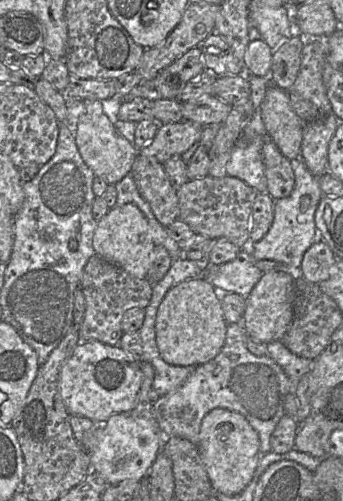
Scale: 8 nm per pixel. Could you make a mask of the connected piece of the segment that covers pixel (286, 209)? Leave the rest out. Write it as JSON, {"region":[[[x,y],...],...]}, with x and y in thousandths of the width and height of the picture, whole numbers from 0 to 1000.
{"region":[[[880,317],[848,321],[860,345],[857,375],[843,391],[802,399],[799,437],[787,457],[764,477],[729,485],[726,499],[743,519],[799,519],[837,531],[840,541],[872,541],[886,505],[927,477],[918,425],[942,383],[933,357],[898,339]]]}

